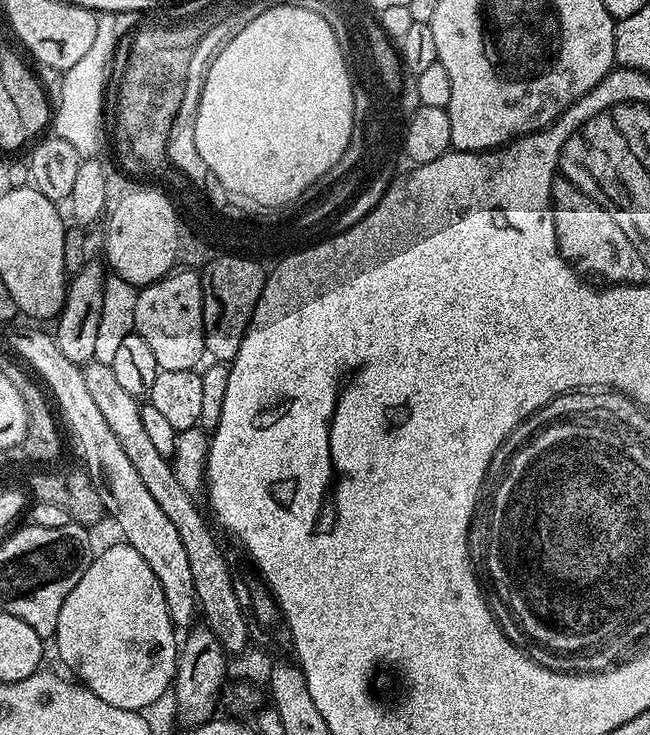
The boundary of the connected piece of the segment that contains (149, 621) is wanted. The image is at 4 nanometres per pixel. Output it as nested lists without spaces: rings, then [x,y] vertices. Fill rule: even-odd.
[[[127,542],[114,546],[97,555],[88,565],[86,574],[78,578],[78,586],[66,594],[62,610],[58,614],[58,630],[54,637],[60,660],[76,672],[75,679],[88,688],[102,702],[118,706],[122,710],[140,712],[148,710],[155,700],[160,700],[169,691],[177,672],[178,635],[168,616],[166,598],[162,586],[150,566]]]

